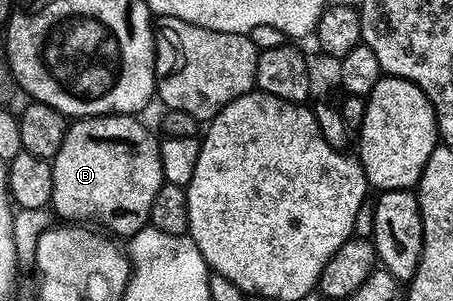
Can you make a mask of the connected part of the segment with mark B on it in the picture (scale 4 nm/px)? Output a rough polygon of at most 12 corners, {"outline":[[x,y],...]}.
{"outline":[[131,114],[68,127],[56,217],[130,238],[164,184],[160,141]]}

